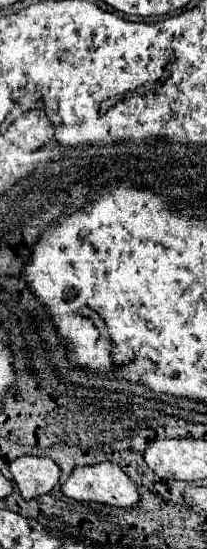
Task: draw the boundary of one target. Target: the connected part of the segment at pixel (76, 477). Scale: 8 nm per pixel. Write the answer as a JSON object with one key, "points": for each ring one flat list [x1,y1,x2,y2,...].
{"points":[[111,461,75,467,61,485,61,491,75,501,93,501,125,509,137,505,139,501,135,483]]}

